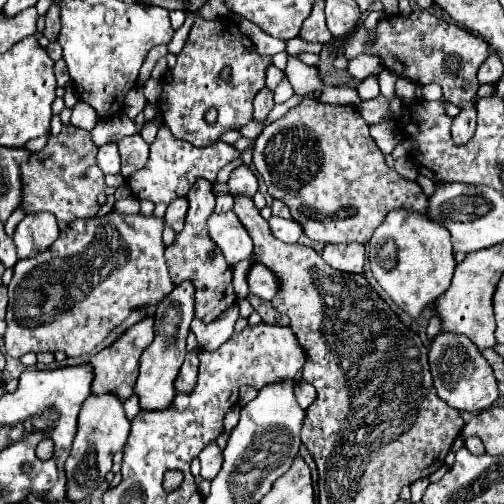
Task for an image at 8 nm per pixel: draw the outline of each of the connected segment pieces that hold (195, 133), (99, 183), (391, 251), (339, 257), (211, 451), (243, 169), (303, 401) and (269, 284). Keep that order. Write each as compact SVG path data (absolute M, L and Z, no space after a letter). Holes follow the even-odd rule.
M198 19L190 29L184 49L178 53L176 67L162 77L162 95L158 99L158 109L164 125L174 133L174 137L190 141L196 147L218 143L226 131L240 129L252 121L252 101L264 87L266 67L270 63L270 57L256 53L254 43L238 29L238 23L234 19ZM224 67L232 69L230 81L224 81L220 77L220 71ZM210 107L218 109L216 125L208 125L204 121L204 113Z
M62 125L58 135L50 135L44 151L34 153L30 161L20 165L22 177L22 201L20 207L26 215L52 213L58 221L72 223L76 219L88 219L98 213L98 195L115 193L116 189L104 183L104 173L96 165L98 147L94 145L90 131L74 125Z
M404 209L390 211L380 229L374 231L368 257L380 287L402 311L414 319L420 317L422 311L450 287L456 267L450 233L442 225L430 221L426 215Z
M344 243L344 245L326 245L322 251L324 261L346 273L362 273L364 271L364 245L362 243Z
M212 441L212 445L206 445L202 449L198 459L200 459L200 465L202 465L200 475L204 479L214 479L216 473L220 471L220 467L222 467L222 449L220 449L220 445L216 441Z
M240 165L236 171L232 171L228 181L228 193L230 195L246 195L254 197L258 193L258 179L246 165Z
M300 381L300 383L296 383L296 387L294 387L294 395L296 395L296 399L298 399L298 403L300 403L300 407L302 409L308 409L314 401L316 401L316 391L314 391L314 387L310 385L310 383L306 383L306 381Z
M252 263L246 279L248 279L250 293L260 299L270 301L278 291L278 281L276 281L274 273L268 267L264 267L262 263Z

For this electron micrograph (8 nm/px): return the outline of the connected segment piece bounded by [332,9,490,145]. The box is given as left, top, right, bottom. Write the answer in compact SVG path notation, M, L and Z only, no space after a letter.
M418 9L408 17L386 15L378 23L378 39L372 47L366 45L366 29L358 27L350 39L338 39L332 49L336 53L342 53L346 59L354 59L358 55L374 55L380 57L384 69L396 75L402 75L418 85L430 85L430 83L440 85L444 99L460 109L460 113L452 121L454 143L466 145L472 139L476 129L474 99L480 87L476 73L490 55L490 45L482 37L458 27L456 23L448 23L430 11Z

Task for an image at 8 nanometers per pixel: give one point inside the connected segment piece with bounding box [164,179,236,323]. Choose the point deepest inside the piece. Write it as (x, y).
(193, 256)

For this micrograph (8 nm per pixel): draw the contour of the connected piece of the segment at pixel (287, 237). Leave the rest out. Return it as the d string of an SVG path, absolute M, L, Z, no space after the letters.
M270 217L270 229L274 237L278 237L284 243L296 243L304 229L300 229L300 223L294 219L280 219L280 217Z

